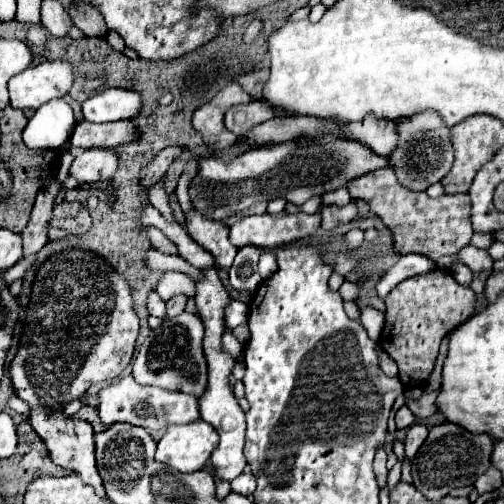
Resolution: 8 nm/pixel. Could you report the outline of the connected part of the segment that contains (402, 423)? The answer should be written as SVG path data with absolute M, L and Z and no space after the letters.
M402 406L396 412L396 424L398 424L398 428L408 428L410 424L414 424L414 420L416 420L416 416L410 412L408 406Z

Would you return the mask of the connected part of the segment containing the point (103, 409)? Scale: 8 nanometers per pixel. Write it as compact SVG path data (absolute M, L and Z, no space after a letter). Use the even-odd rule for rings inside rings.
M130 376L102 388L96 394L96 398L98 398L98 414L104 426L110 426L114 422L128 422L134 426L142 426L146 430L160 430L170 424L186 424L198 420L198 410L196 410L198 400L194 400L194 396L186 396L182 392L168 392L154 386L140 386Z

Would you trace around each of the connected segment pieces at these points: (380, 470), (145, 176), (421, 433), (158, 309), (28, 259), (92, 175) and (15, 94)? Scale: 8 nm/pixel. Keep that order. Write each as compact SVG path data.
M380 446L376 450L376 458L374 458L374 474L376 474L376 480L380 484L380 488L384 486L386 482L386 474L388 474L388 468L386 468L386 450L384 446Z
M170 146L160 151L158 156L141 172L140 184L146 188L155 185L182 152L184 152L182 146Z
M418 420L414 426L408 428L406 440L404 440L406 458L412 458L412 456L418 452L420 444L426 440L426 436L428 436L428 428L426 428L426 424L422 424L422 420Z
M154 291L148 297L147 308L150 315L165 318L165 303L160 299L158 294Z
M24 256L18 264L14 264L12 268L8 268L8 270L2 274L4 282L6 282L6 284L12 284L14 280L20 280L20 278L24 276L24 272L30 268L32 260L34 260L34 256Z
M88 148L78 154L70 166L70 176L78 182L98 182L110 178L118 168L116 154L106 148Z
M46 60L38 66L28 66L8 82L10 106L38 110L44 102L64 96L74 82L72 66L62 60Z

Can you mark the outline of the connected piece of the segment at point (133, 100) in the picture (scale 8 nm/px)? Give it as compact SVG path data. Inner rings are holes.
M104 88L82 102L82 114L88 122L112 122L136 116L140 94L122 88Z

